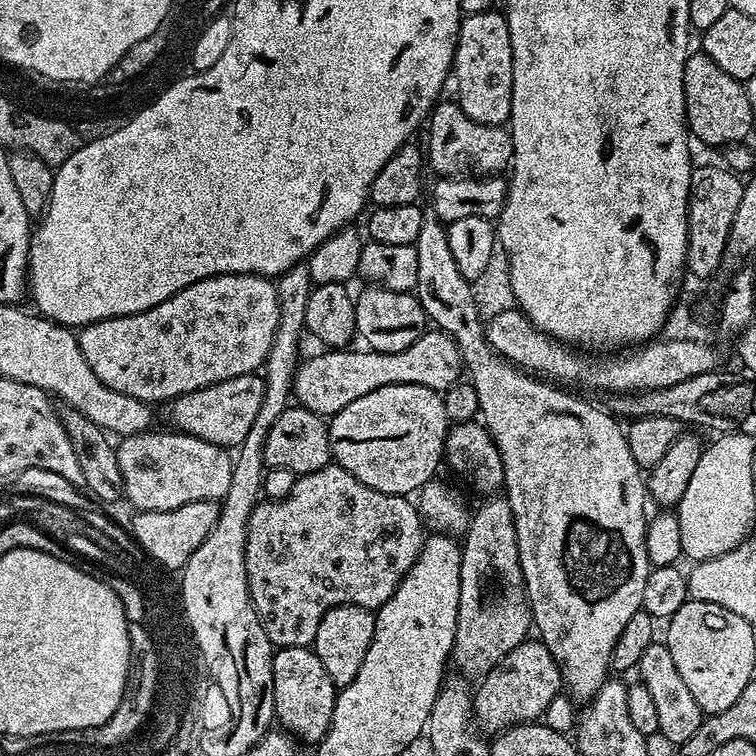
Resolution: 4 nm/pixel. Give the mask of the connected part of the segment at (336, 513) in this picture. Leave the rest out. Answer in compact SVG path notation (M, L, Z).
M329 462L322 470L308 472L304 476L297 476L294 482L294 490L286 494L284 500L269 500L256 505L255 510L248 519L248 533L246 534L246 546L244 547L244 565L248 575L248 593L252 599L254 610L260 616L262 626L270 638L270 642L276 648L307 648L315 645L318 634L318 622L334 606L343 604L353 604L363 608L381 608L385 602L394 594L394 590L402 582L402 578L414 566L420 551L424 548L426 539L426 525L421 519L420 509L415 503L412 504L408 496L395 496L394 494L379 493L378 490L371 489L370 486L363 485L362 482L341 468L335 462Z

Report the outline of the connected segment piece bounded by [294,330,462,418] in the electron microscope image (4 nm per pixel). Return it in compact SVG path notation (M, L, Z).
M426 330L414 342L414 346L406 346L401 352L352 352L353 350L324 350L321 356L312 356L308 361L296 369L294 377L294 396L299 407L309 408L319 416L331 418L336 416L343 407L349 406L350 402L357 401L364 394L372 390L378 390L382 386L390 386L394 383L416 383L424 387L430 387L441 394L448 391L453 384L457 383L462 376L462 361L460 348L452 337L439 330Z

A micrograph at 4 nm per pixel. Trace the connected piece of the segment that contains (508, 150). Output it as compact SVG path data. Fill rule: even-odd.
M445 102L437 103L436 107L433 108L430 119L426 124L426 132L428 128L428 148L426 144L426 164L429 169L432 168L437 173L435 174L440 178L459 178L462 176L475 176L477 178L483 178L485 176L499 176L505 171L512 163L512 133L507 127L498 124L483 124L482 122L474 122L466 114L466 110L462 110L459 103L452 102L452 104L444 104Z

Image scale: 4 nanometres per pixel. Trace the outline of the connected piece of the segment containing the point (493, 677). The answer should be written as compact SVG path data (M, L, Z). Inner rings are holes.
M528 638L523 644L518 645L514 650L510 650L496 666L494 666L488 676L479 681L474 692L474 715L481 733L499 734L512 727L513 724L530 724L539 721L543 717L550 702L562 692L562 681L560 678L560 667L558 662L546 650L546 646L539 639Z

